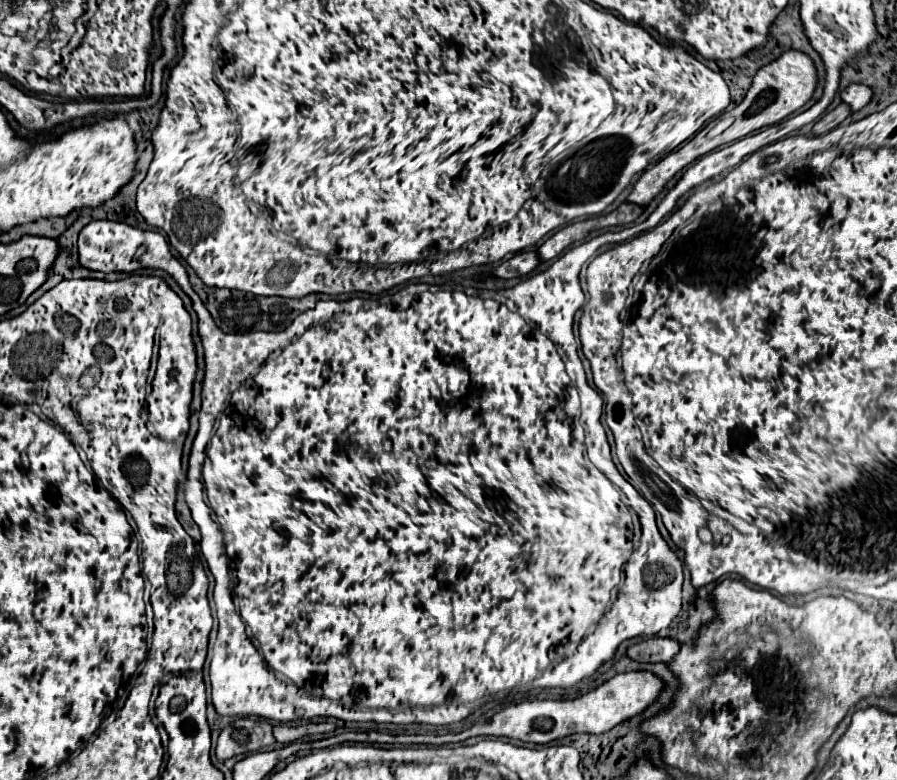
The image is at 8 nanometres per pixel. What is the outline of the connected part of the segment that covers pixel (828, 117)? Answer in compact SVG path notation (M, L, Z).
M838 104L834 110L830 110L830 112L826 112L816 124L814 124L814 128L812 128L812 134L814 136L820 136L820 134L826 134L826 132L830 132L832 128L836 128L838 124L842 124L842 120L844 118L848 118L850 116L850 110L848 110L848 106L844 106L844 104Z

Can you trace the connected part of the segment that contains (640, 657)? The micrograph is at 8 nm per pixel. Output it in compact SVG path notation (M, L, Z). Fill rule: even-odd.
M650 638L650 640L640 640L638 644L630 646L626 650L626 656L636 660L636 662L664 662L668 664L676 654L680 646L672 638Z

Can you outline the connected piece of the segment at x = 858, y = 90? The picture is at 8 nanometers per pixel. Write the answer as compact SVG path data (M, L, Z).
M850 84L846 90L842 90L840 98L842 98L844 104L850 106L852 112L856 112L856 110L864 108L870 102L872 90L868 86L864 86L864 84Z

